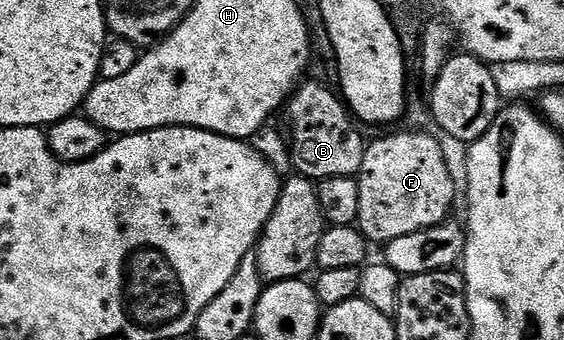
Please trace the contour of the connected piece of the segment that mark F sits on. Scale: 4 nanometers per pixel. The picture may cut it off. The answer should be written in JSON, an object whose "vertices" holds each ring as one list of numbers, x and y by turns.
{"vertices":[[404,131,401,135,388,135,385,139,376,139,364,148,362,165,358,176,360,184,360,218,358,230,369,244,386,245,391,239,406,237,410,233,425,231,445,222,452,211,452,202,456,199,456,183,452,180,452,171,448,168,448,159,444,156,444,147,432,135,423,135,420,131]]}

